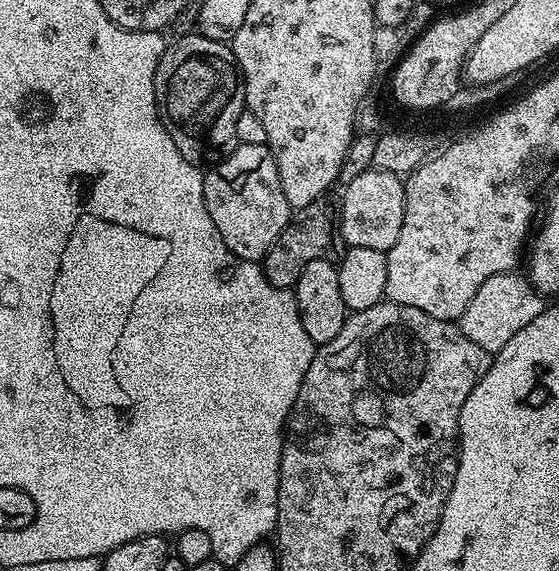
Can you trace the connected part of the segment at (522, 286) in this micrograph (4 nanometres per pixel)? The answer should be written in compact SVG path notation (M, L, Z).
M511 271L492 275L492 279L484 279L476 295L472 295L472 303L468 303L464 315L460 318L462 333L468 335L472 343L484 347L484 351L492 355L499 353L504 343L508 343L508 339L512 339L512 335L520 331L520 327L528 327L528 323L532 323L532 319L536 319L536 315L540 315L543 311L543 294L520 274L521 272Z

